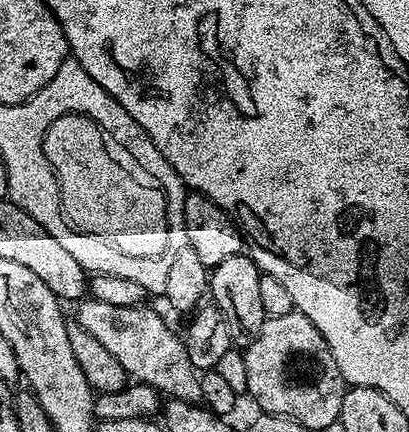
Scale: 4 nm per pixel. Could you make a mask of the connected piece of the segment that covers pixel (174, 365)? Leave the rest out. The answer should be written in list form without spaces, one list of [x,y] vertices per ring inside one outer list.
[[[86,298],[77,305],[76,323],[84,326],[92,338],[100,341],[100,346],[105,346],[120,361],[131,381],[152,386],[163,397],[197,405],[202,398],[200,372],[192,366],[192,358],[188,358],[183,337],[166,325],[156,309],[146,307],[145,303],[112,306],[109,302]]]

